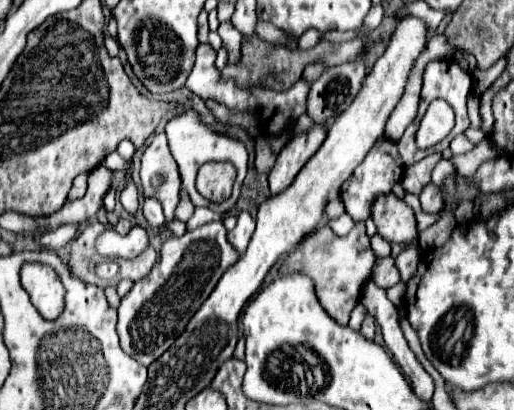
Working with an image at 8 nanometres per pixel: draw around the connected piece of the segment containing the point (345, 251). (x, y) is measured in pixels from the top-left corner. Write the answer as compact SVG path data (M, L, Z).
M355 223L355 227L345 237L337 237L329 227L319 227L309 237L305 237L293 253L285 257L279 271L281 273L305 273L307 277L311 277L315 285L315 293L323 309L339 325L347 325L349 313L359 301L361 289L371 275L373 263L375 263L375 253L369 245L365 223Z

